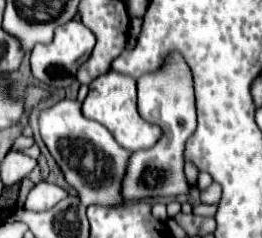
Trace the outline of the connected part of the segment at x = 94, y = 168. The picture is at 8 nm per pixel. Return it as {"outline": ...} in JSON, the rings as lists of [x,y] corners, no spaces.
{"outline":[[[63,99],[61,103],[55,103],[53,107],[41,111],[39,131],[49,153],[61,167],[65,181],[77,191],[85,207],[93,203],[119,207],[125,203],[121,195],[121,183],[123,175],[127,173],[127,159],[131,157],[131,151],[119,147],[119,143],[101,123],[87,119],[81,111],[79,101]]]}

